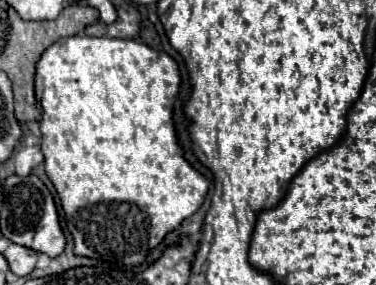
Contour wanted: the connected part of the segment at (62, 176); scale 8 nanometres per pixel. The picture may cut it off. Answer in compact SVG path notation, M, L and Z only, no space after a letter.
M77 34L71 38L57 40L43 52L41 60L37 62L37 74L35 74L35 96L41 110L41 132L43 132L41 150L45 154L45 172L59 192L61 206L67 218L67 228L75 240L75 254L103 260L109 266L137 266L145 260L151 248L161 244L167 232L175 230L187 216L197 212L197 208L203 204L203 198L209 188L209 180L185 160L185 152L177 140L177 130L173 122L173 106L179 94L179 86L181 86L181 74L177 62L169 54L157 52L143 42L125 40L125 38L93 38L87 34Z

